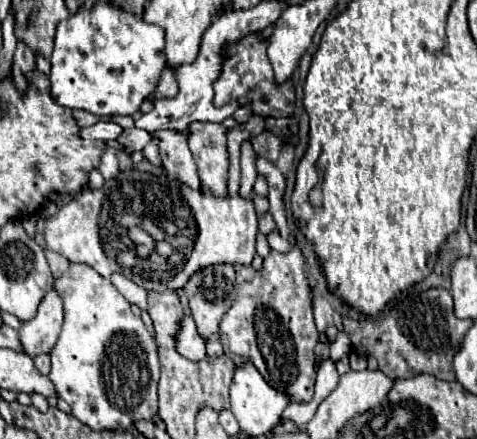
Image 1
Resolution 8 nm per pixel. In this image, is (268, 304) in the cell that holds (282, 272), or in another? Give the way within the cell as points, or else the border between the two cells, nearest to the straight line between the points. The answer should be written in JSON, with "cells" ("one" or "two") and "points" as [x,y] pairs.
{"cells":"one","points":[[271,304]]}

